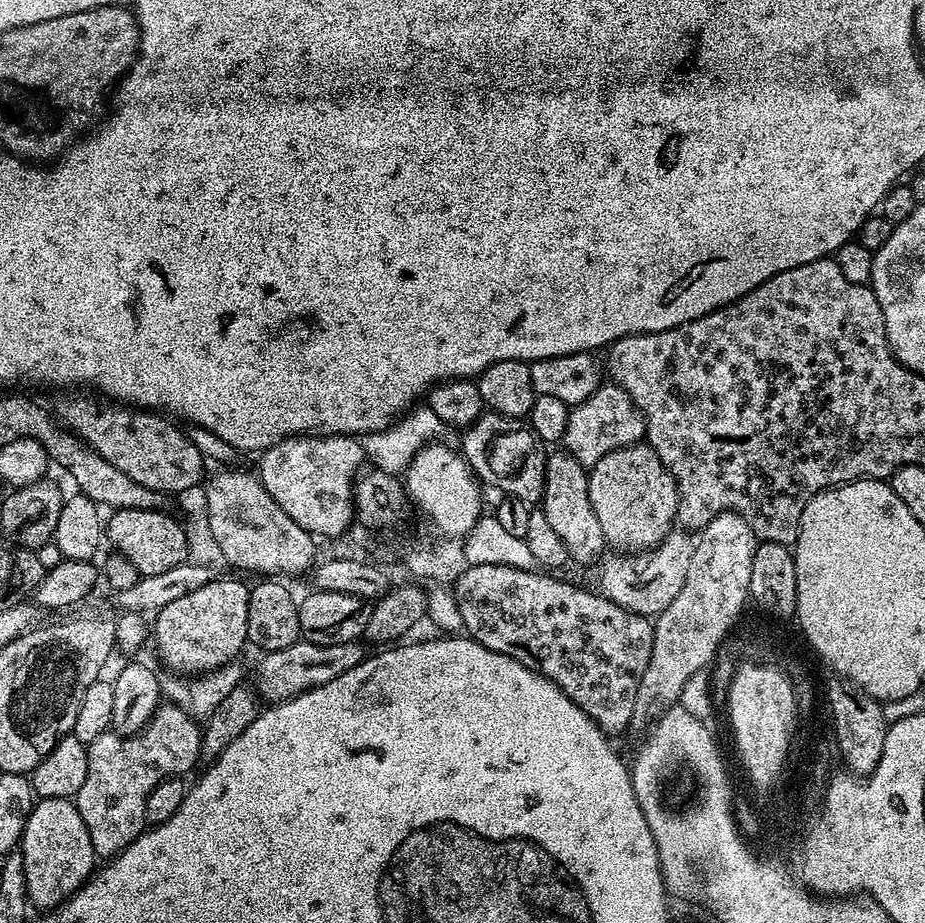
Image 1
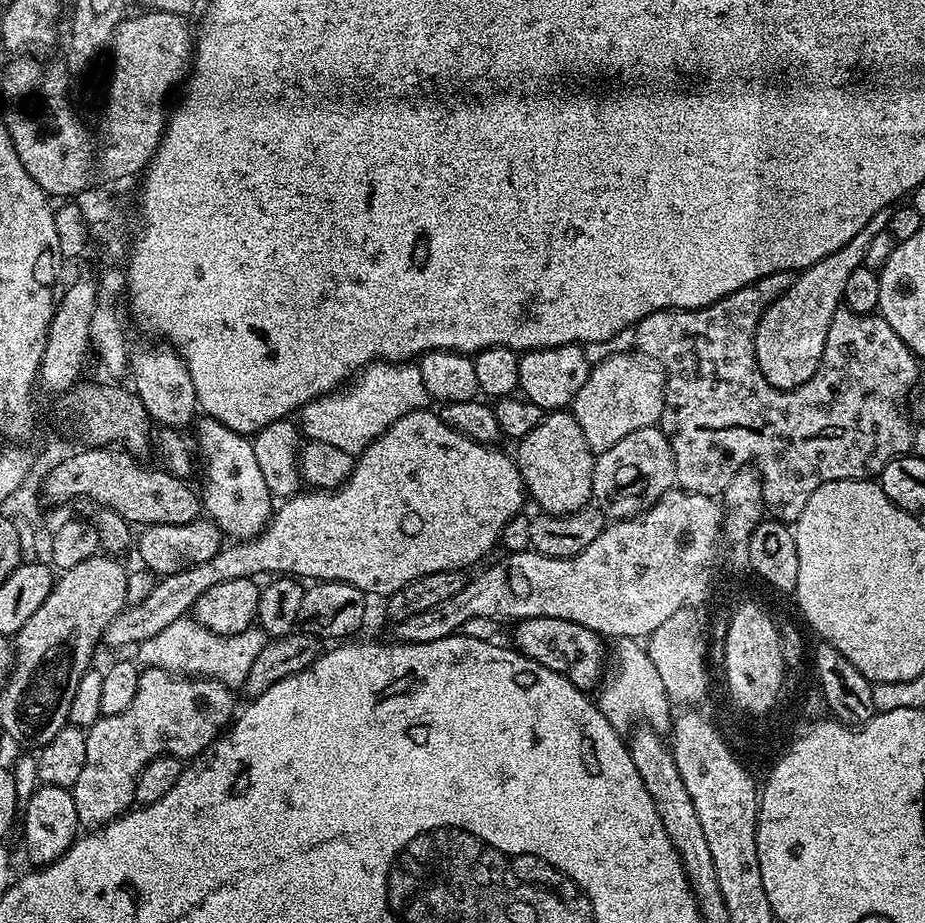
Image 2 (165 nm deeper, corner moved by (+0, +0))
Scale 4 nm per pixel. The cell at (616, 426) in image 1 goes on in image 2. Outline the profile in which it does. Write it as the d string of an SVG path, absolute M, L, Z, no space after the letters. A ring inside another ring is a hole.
M639 350L619 352L600 364L591 365L586 383L572 400L570 411L578 426L582 426L586 446L590 446L593 454L610 450L626 434L634 434L634 430L659 425L665 383L664 367Z

